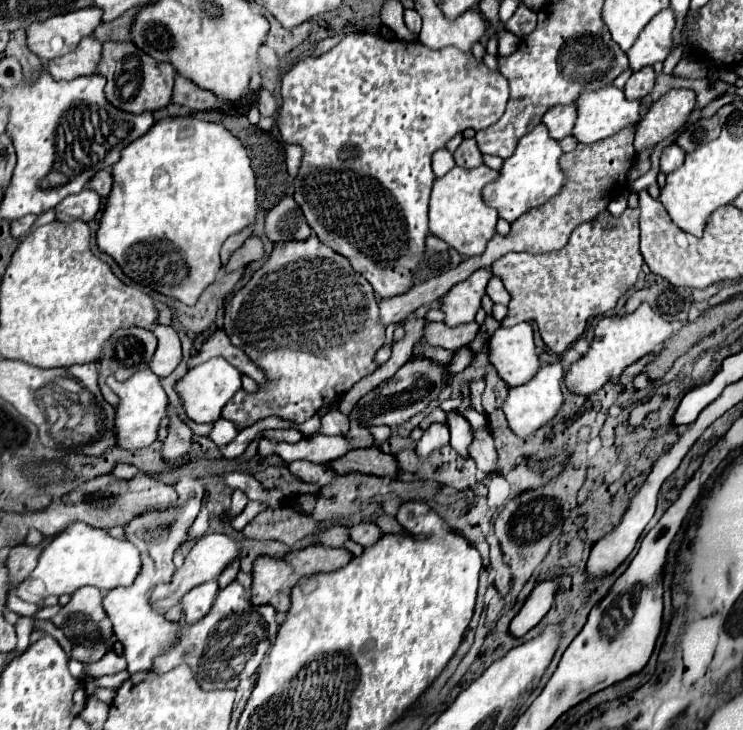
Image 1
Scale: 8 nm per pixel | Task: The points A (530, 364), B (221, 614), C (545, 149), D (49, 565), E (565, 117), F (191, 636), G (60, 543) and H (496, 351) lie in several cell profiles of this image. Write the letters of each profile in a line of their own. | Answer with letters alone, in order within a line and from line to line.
A H
B F
C
D G
E

